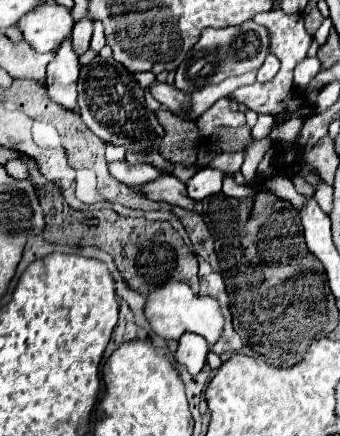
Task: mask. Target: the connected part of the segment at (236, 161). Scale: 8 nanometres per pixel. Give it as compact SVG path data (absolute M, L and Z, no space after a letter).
M224 152L216 157L206 167L213 167L221 170L225 174L235 173L241 169L243 163L243 155L240 152L227 153Z

